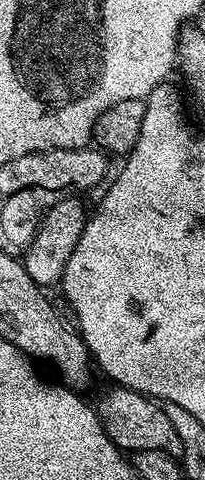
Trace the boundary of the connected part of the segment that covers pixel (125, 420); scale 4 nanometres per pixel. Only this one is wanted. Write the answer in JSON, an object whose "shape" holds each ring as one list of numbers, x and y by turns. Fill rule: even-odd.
{"shape":[[110,387,102,397,102,402,97,402,96,412,102,419,102,426,108,439,118,449,133,455,140,451,164,451,176,458,182,456,180,435,176,435,176,427,172,427,165,408,154,398,145,393,137,393,134,389]]}

